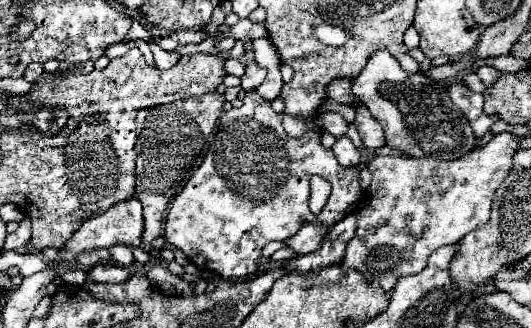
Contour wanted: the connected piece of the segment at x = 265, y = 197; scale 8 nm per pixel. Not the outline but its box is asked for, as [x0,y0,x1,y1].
[163,91,361,279]

